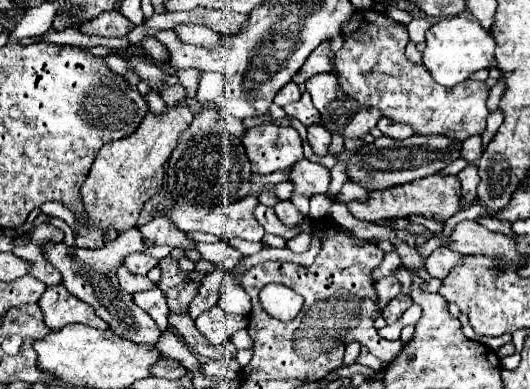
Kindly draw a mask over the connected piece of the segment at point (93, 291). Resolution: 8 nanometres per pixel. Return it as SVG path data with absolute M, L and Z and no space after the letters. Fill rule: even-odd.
M130 228L130 230L122 232L112 244L106 244L104 248L98 248L98 250L68 246L62 240L46 242L40 248L46 256L46 262L50 262L62 274L64 288L70 294L74 294L76 298L80 298L82 302L90 304L96 310L96 314L110 324L110 330L114 334L118 334L126 340L132 340L132 342L148 342L148 344L158 342L162 332L158 330L154 320L134 304L132 294L128 294L124 288L120 288L118 278L116 278L118 264L124 264L124 260L130 252L146 252L146 244L142 242L142 234L138 232L138 228Z

